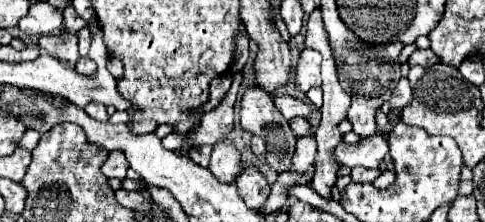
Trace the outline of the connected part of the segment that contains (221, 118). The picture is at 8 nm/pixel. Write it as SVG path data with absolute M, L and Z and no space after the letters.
M234 77L232 87L230 87L228 95L224 97L224 101L218 107L214 107L212 111L202 115L200 127L190 137L194 141L194 145L206 145L206 143L214 145L216 141L222 141L232 133L232 127L234 127L234 103L236 103L238 87L240 87L240 77Z

